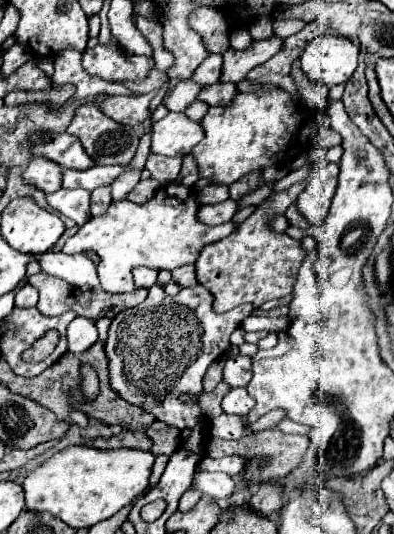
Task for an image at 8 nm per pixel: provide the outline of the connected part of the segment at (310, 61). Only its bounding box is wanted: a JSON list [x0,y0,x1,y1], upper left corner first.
[300,35,360,89]

